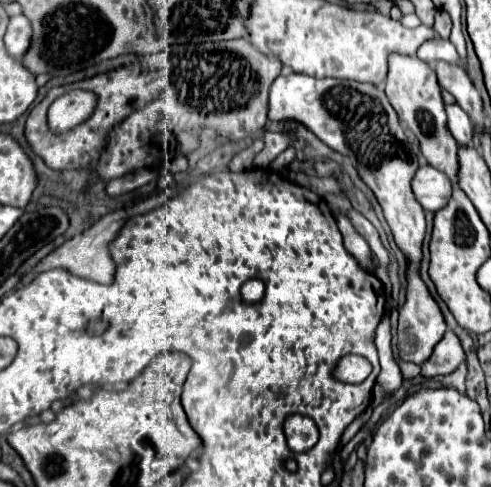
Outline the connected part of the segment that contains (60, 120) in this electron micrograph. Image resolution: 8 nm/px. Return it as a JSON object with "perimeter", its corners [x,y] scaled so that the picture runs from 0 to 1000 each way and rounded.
{"perimeter":[[[155,183],[118,199],[106,211],[102,232],[98,232],[102,265],[114,273],[151,265],[159,253],[175,248],[187,236],[191,216],[196,216],[196,199],[167,183]]]}

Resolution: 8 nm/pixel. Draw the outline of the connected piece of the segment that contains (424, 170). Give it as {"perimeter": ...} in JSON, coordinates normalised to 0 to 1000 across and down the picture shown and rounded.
{"perimeter":[[[859,331],[839,368],[839,392],[868,433],[892,433],[916,413],[921,376],[908,368],[908,359],[900,359],[900,351]]]}

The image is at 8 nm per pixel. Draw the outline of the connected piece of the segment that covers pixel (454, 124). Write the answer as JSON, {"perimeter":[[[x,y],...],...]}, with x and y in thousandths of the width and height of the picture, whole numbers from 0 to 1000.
{"perimeter":[[[908,216],[908,236],[912,236],[912,265],[916,273],[925,277],[925,285],[933,290],[933,298],[953,298],[953,290],[961,285],[965,269],[961,269],[961,257],[957,257],[957,244],[953,236],[929,216]]]}

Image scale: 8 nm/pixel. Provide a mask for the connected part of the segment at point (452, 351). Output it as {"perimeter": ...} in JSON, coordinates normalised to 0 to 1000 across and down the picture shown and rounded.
{"perimeter":[[[908,680],[900,700],[884,713],[884,725],[876,729],[876,737],[859,749],[859,774],[880,778],[892,770],[916,770],[945,741],[949,741],[949,729],[937,708],[937,696],[921,680]]]}

